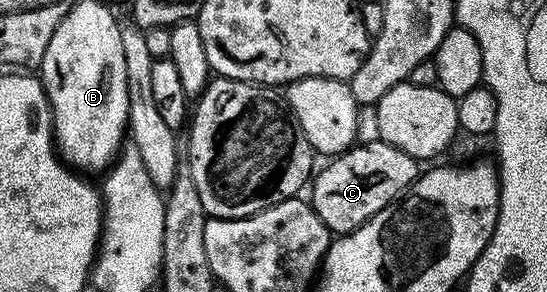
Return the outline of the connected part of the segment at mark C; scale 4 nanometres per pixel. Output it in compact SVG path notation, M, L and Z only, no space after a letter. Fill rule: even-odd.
M373 138L369 144L353 146L339 156L331 157L324 169L315 173L310 184L312 209L322 218L329 233L337 237L358 230L378 210L388 204L395 204L415 185L418 175L418 161L410 154ZM320 172L320 173L319 173ZM316 180L316 181L315 181Z

